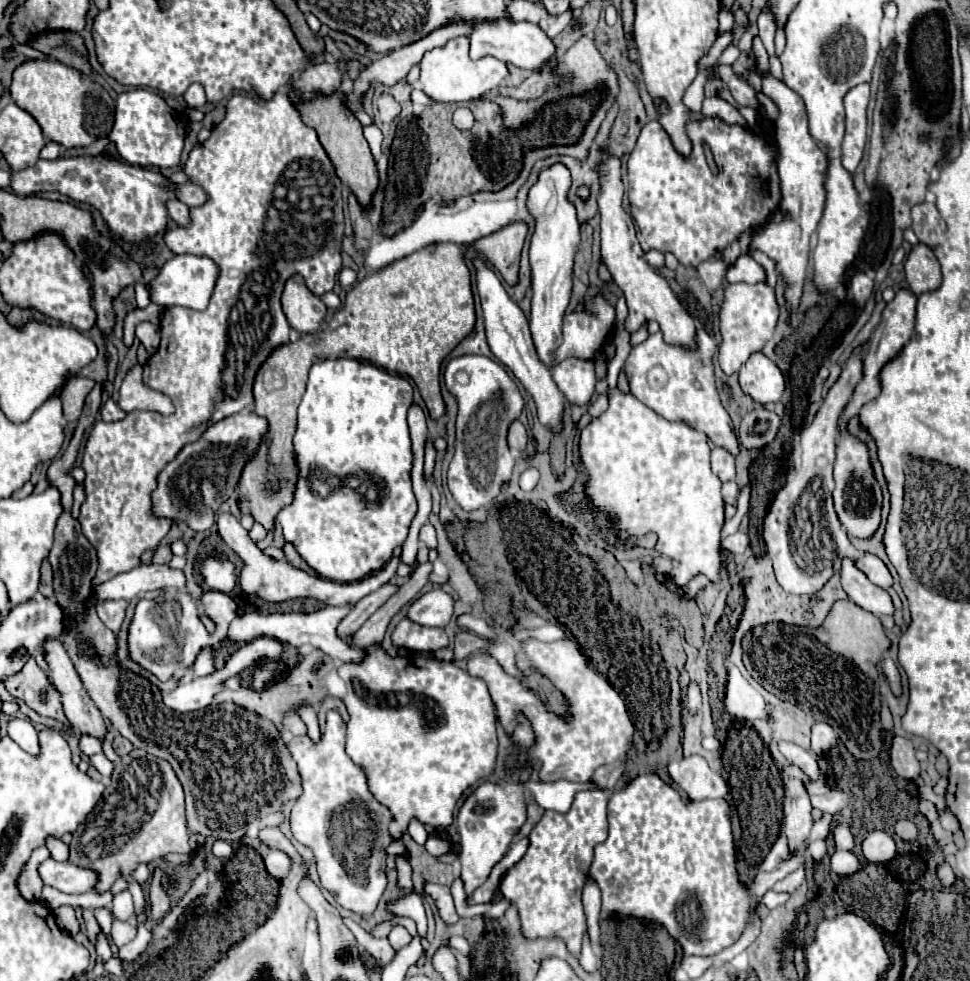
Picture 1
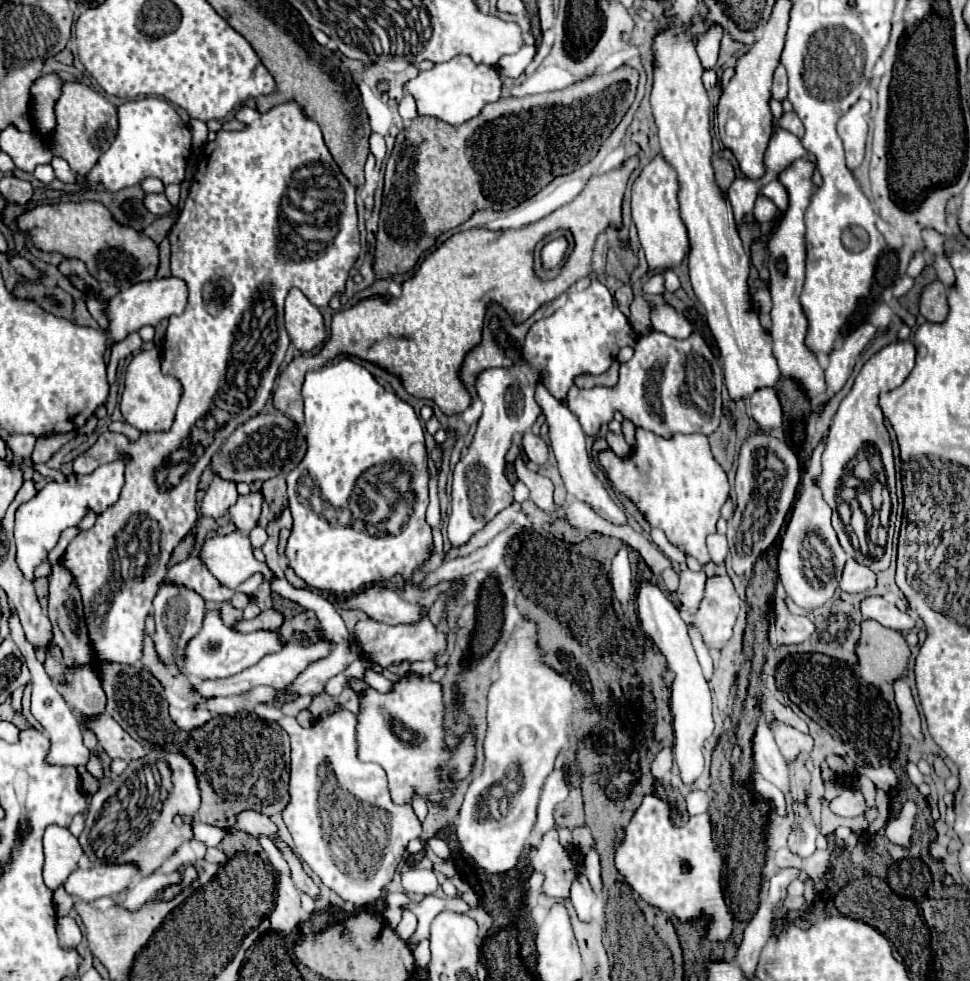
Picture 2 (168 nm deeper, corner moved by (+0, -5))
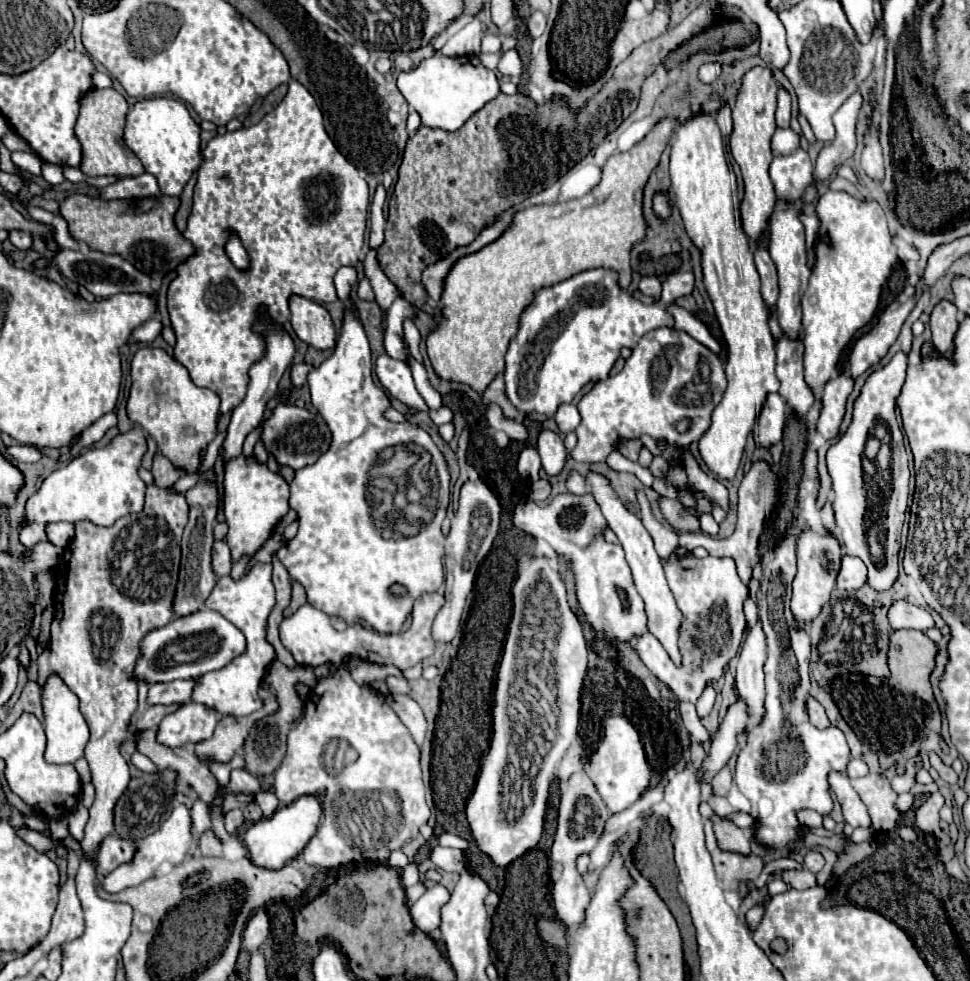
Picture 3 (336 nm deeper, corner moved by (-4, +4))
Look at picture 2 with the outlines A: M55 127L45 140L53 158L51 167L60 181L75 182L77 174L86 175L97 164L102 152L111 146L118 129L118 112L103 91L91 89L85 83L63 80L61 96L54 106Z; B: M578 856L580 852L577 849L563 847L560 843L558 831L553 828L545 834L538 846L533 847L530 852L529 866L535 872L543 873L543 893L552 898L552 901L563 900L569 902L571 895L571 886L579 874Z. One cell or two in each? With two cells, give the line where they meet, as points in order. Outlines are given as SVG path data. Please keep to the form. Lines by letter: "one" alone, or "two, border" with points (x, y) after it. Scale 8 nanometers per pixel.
A: two, border (54, 156), (60, 156), (76, 174)
B: one

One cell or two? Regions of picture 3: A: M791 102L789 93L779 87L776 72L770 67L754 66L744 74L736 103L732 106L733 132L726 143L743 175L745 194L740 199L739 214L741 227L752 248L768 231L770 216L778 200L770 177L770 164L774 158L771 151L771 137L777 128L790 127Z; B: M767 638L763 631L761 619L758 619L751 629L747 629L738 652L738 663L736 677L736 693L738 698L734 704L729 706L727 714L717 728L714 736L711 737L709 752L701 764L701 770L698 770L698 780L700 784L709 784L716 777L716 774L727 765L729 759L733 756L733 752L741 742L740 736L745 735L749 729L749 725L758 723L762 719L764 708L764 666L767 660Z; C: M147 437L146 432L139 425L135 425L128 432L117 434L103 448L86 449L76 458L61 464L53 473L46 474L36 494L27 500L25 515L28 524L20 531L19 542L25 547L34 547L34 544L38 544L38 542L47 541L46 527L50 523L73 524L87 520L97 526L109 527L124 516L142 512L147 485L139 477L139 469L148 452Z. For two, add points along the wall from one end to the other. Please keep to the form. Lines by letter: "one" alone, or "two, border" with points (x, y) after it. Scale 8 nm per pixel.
A: two, border (781, 88), (776, 94), (775, 124), (778, 127)
B: two, border (738, 697), (742, 697), (746, 703), (750, 724)
C: one

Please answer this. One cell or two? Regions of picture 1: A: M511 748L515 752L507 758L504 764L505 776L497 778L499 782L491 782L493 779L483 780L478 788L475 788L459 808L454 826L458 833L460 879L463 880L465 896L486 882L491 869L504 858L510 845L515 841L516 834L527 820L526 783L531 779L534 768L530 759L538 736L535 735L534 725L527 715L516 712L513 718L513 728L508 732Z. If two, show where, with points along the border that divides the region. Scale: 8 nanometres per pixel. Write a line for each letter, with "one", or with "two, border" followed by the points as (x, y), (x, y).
A: one

